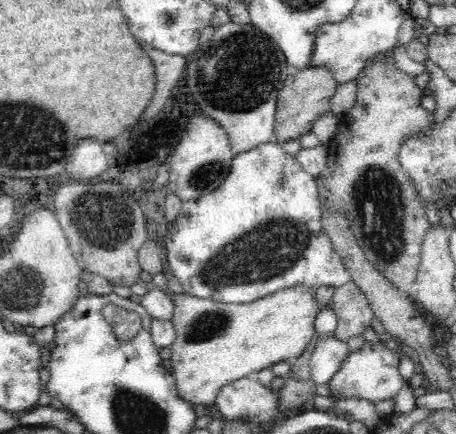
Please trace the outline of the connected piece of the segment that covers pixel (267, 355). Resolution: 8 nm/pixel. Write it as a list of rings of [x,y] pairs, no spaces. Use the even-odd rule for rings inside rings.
[[[289,286],[258,301],[243,304],[225,304],[175,294],[171,322],[176,333],[170,359],[179,396],[195,406],[212,408],[224,385],[280,361],[291,362],[301,356],[317,331],[317,305],[313,303],[315,291],[309,291],[305,286]]]

